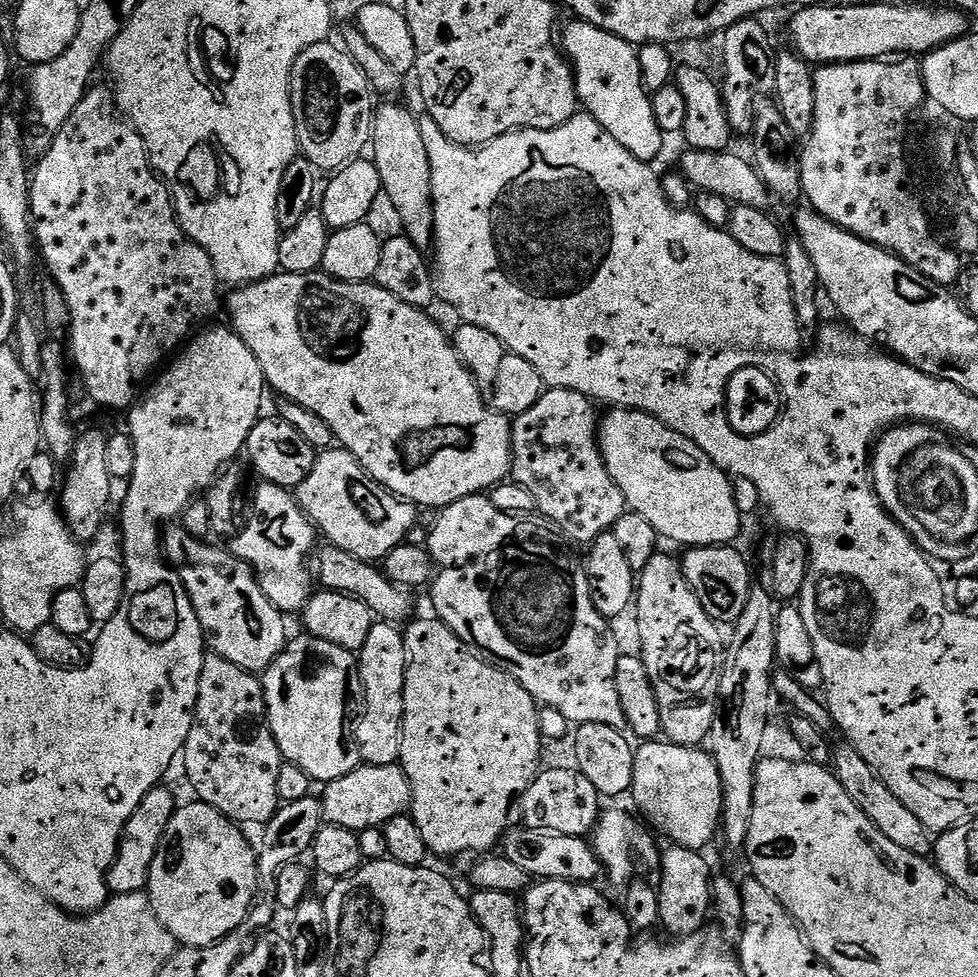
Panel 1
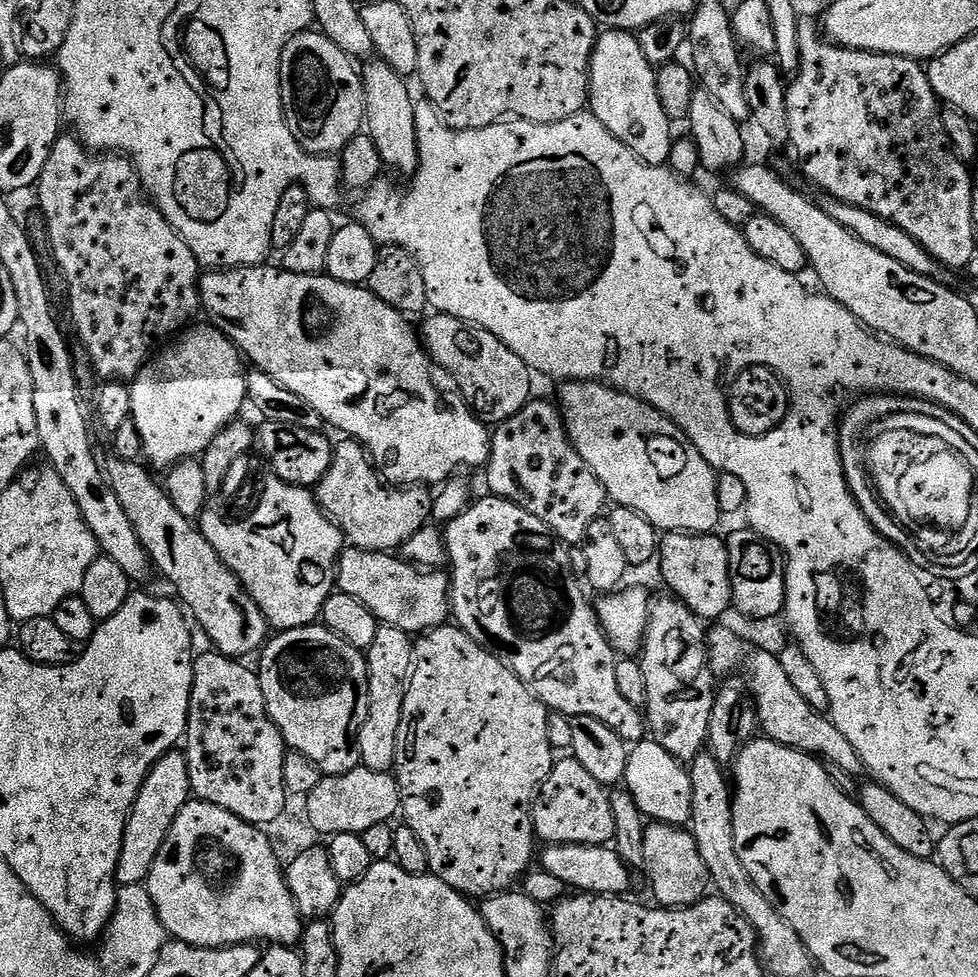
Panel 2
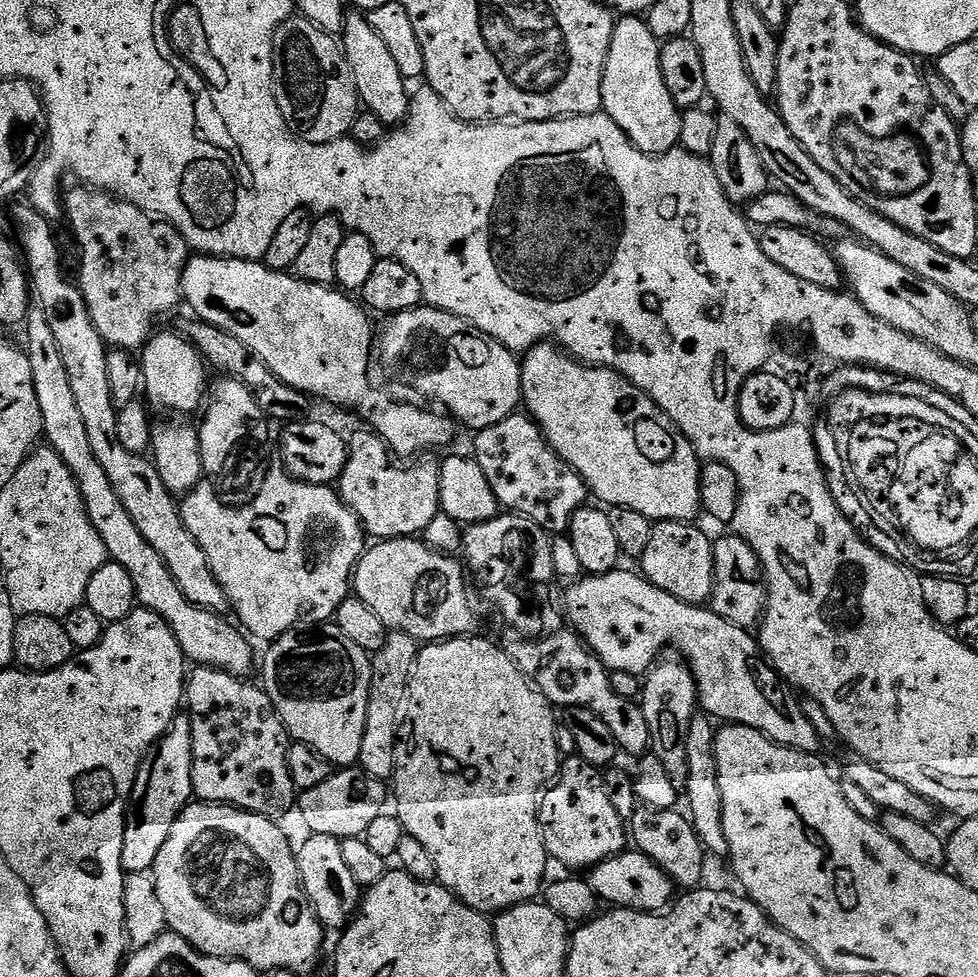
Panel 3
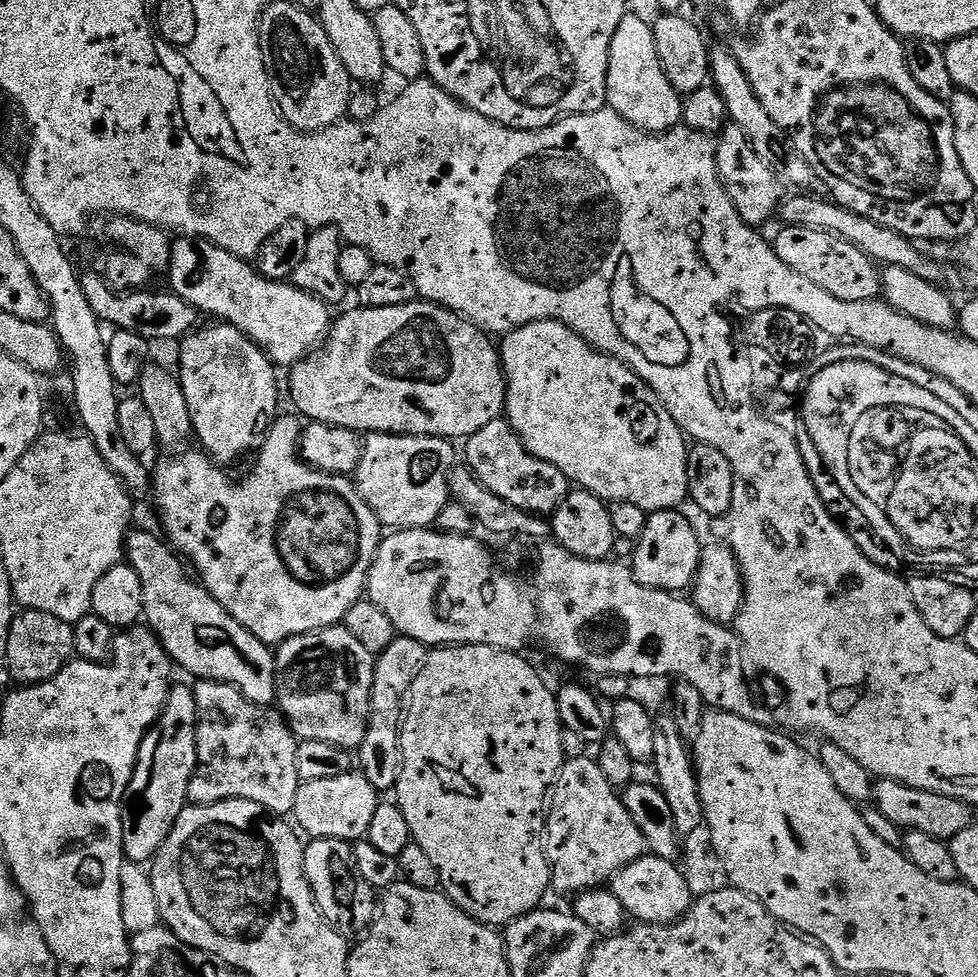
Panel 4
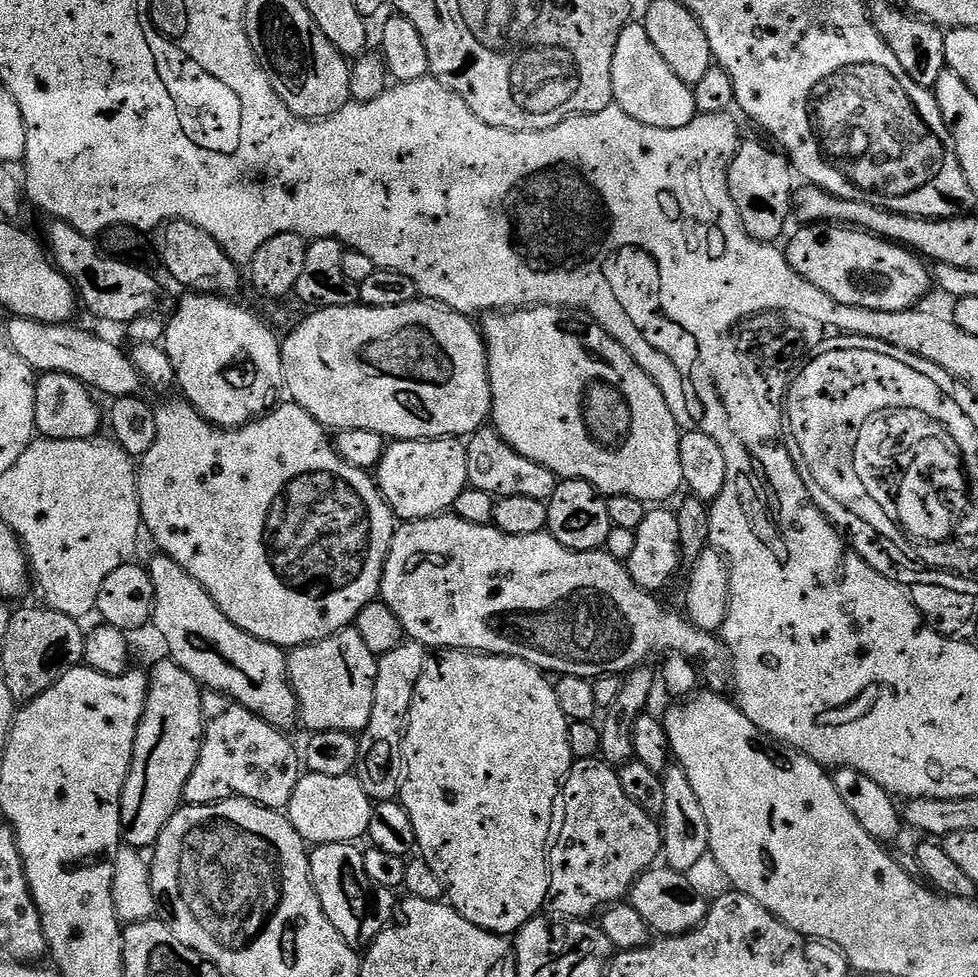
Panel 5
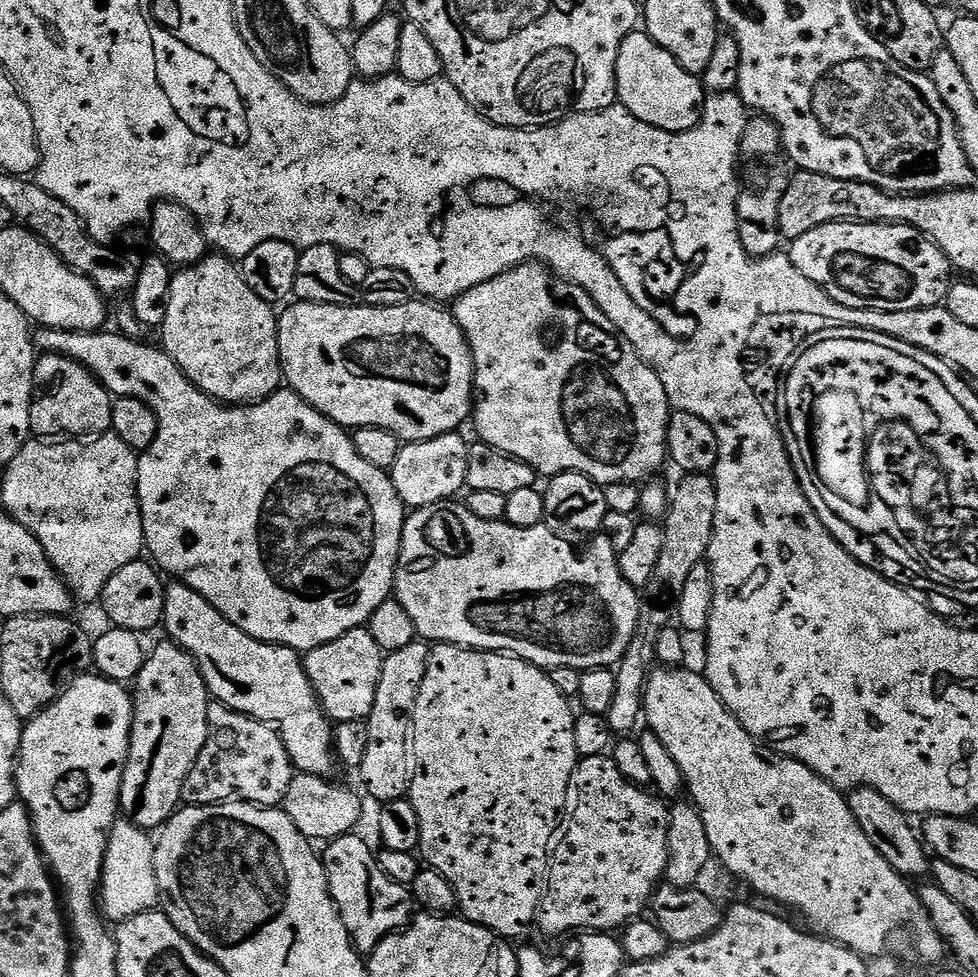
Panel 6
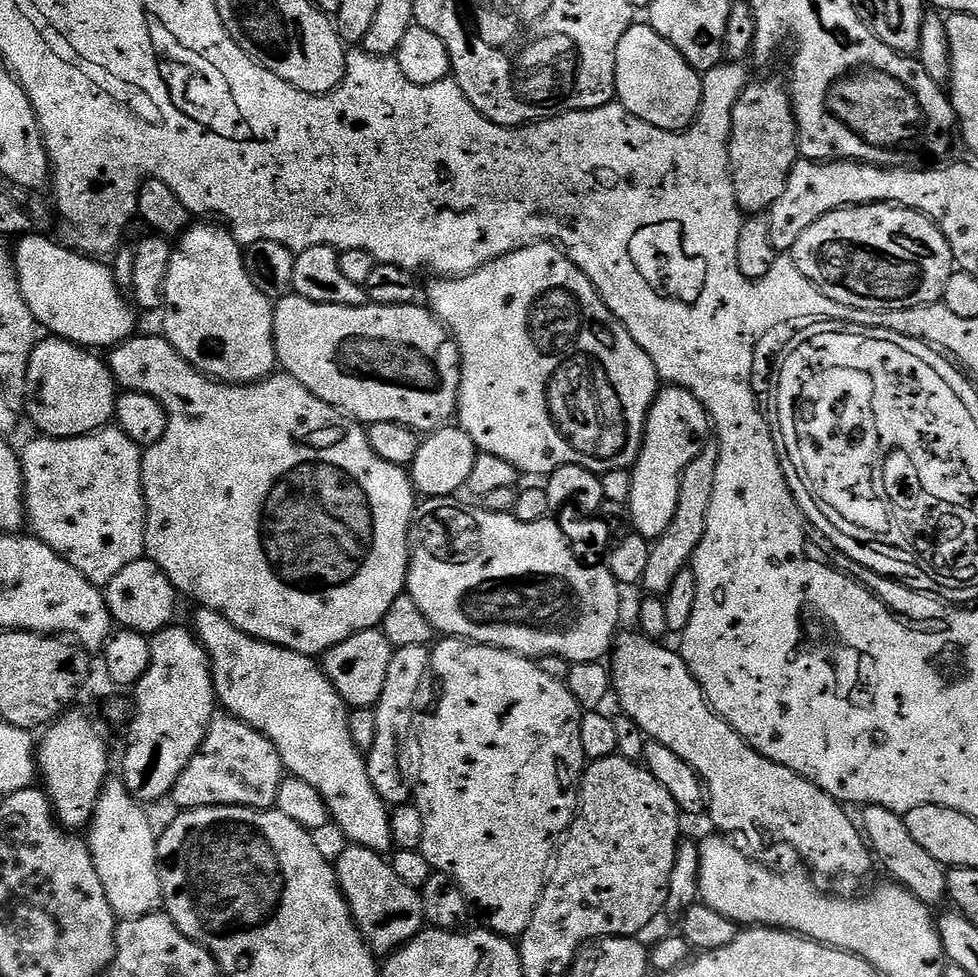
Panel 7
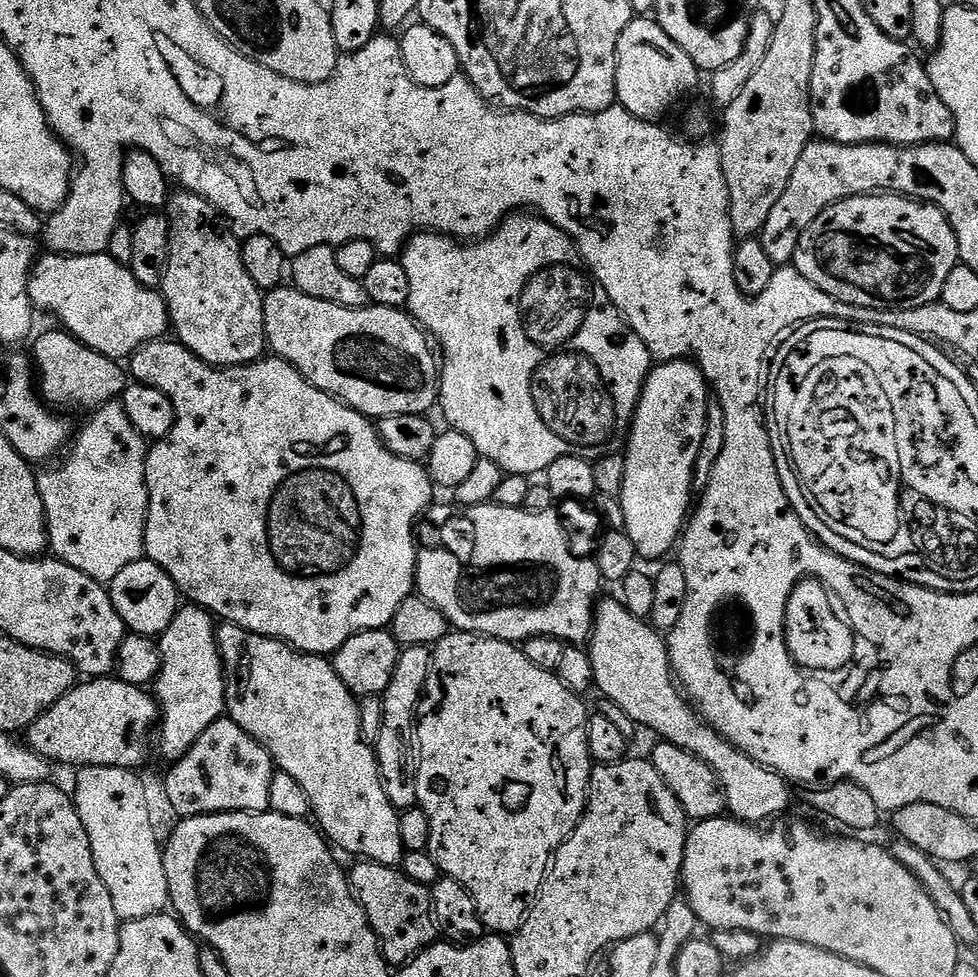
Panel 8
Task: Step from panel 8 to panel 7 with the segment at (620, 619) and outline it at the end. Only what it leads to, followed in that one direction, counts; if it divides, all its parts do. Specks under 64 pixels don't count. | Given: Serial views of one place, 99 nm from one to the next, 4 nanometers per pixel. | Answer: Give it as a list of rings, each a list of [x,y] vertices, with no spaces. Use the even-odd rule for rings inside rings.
[[[625,631],[623,635],[617,639],[614,645],[614,651],[610,656],[610,671],[612,673],[612,687],[614,689],[614,696],[620,699],[619,711],[623,715],[629,716],[632,721],[639,726],[645,734],[648,740],[657,740],[662,746],[668,747],[669,750],[674,750],[674,754],[678,754],[678,758],[682,758],[682,762],[686,762],[691,768],[698,773],[701,780],[704,781],[706,789],[706,812],[707,815],[712,815],[713,829],[719,830],[724,834],[732,834],[728,832],[740,832],[743,828],[765,828],[768,832],[773,832],[780,840],[785,840],[810,867],[816,872],[821,872],[824,876],[845,876],[848,880],[860,880],[868,871],[871,870],[872,864],[874,866],[874,856],[870,851],[869,842],[866,839],[865,833],[858,827],[857,821],[851,820],[848,817],[848,812],[843,803],[839,800],[835,800],[830,793],[826,790],[822,790],[818,784],[810,782],[805,776],[800,776],[796,773],[794,768],[787,768],[782,766],[778,760],[771,760],[766,758],[762,754],[758,754],[758,750],[754,750],[750,745],[746,743],[738,733],[732,729],[726,721],[720,717],[714,709],[709,706],[708,699],[704,696],[702,686],[698,686],[698,682],[694,678],[694,674],[690,674],[690,670],[686,666],[686,662],[680,657],[679,651],[673,650],[672,652],[668,648],[663,648],[663,643],[649,640],[647,636],[643,634],[637,634]]]

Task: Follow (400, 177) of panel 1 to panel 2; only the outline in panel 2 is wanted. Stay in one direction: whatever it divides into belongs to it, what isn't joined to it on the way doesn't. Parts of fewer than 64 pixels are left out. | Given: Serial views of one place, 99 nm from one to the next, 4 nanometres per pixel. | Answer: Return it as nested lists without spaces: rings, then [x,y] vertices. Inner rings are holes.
[[[373,59],[362,68],[364,82],[364,114],[366,128],[372,137],[374,146],[378,146],[378,154],[382,158],[385,169],[393,168],[401,172],[405,178],[416,175],[420,165],[418,150],[418,130],[416,129],[417,101],[412,100],[412,92],[408,89],[409,81],[398,75],[385,60]]]

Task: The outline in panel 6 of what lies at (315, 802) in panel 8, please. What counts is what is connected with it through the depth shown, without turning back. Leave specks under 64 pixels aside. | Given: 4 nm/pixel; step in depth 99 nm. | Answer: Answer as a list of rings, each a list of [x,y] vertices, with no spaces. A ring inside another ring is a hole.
[[[179,582],[169,583],[164,589],[162,628],[168,631],[169,641],[179,644],[192,655],[209,693],[219,703],[264,724],[278,726],[297,773],[309,772],[312,776],[325,778],[333,775],[331,772],[338,768],[332,750],[334,724],[320,705],[304,669],[301,653],[293,648],[283,648],[281,644],[263,644],[250,638],[250,634],[222,618],[202,594]]]

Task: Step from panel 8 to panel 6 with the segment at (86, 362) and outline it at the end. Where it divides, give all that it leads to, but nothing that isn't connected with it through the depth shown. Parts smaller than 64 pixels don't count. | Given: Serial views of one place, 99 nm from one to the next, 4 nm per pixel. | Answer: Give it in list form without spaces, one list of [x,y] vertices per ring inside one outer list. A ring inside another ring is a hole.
[[[43,353],[35,364],[34,378],[32,379],[32,400],[30,408],[31,430],[35,437],[46,440],[57,438],[86,438],[103,435],[112,426],[111,393],[107,392],[101,383],[88,368],[64,355]]]

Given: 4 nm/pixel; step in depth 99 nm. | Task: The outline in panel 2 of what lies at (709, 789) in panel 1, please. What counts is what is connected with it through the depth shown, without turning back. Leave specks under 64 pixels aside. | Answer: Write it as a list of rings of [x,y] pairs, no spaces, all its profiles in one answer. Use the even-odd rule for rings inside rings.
[[[645,738],[631,745],[623,778],[642,816],[657,824],[687,825],[692,818],[692,786],[685,761],[675,760],[657,740]]]

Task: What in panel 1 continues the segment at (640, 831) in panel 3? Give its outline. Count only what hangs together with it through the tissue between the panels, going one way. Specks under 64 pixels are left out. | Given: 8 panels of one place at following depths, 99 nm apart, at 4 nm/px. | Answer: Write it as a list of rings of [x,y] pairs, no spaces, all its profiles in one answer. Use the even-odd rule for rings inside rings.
[[[668,846],[660,860],[660,884],[658,883],[658,910],[661,925],[677,937],[689,936],[691,932],[705,927],[704,919],[713,911],[712,881],[714,872],[708,869],[700,852],[679,846]]]

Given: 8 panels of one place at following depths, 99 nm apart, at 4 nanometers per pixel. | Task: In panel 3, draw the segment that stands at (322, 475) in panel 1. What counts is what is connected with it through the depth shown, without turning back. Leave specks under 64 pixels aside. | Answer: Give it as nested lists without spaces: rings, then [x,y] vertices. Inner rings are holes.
[[[371,430],[356,432],[348,440],[348,461],[338,481],[340,497],[364,525],[369,537],[381,540],[402,540],[419,537],[430,526],[430,518],[440,510],[441,461],[420,458],[409,468],[392,464],[393,453],[384,439]]]

